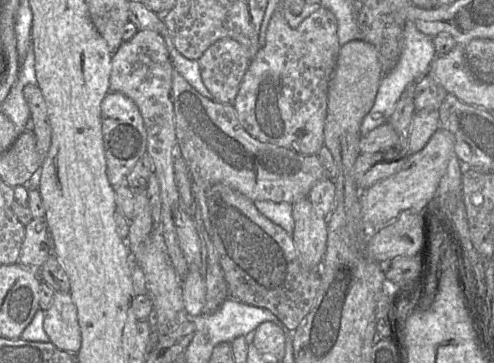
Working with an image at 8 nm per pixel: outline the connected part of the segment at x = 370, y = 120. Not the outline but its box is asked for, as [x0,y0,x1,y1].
[362,21,436,135]

